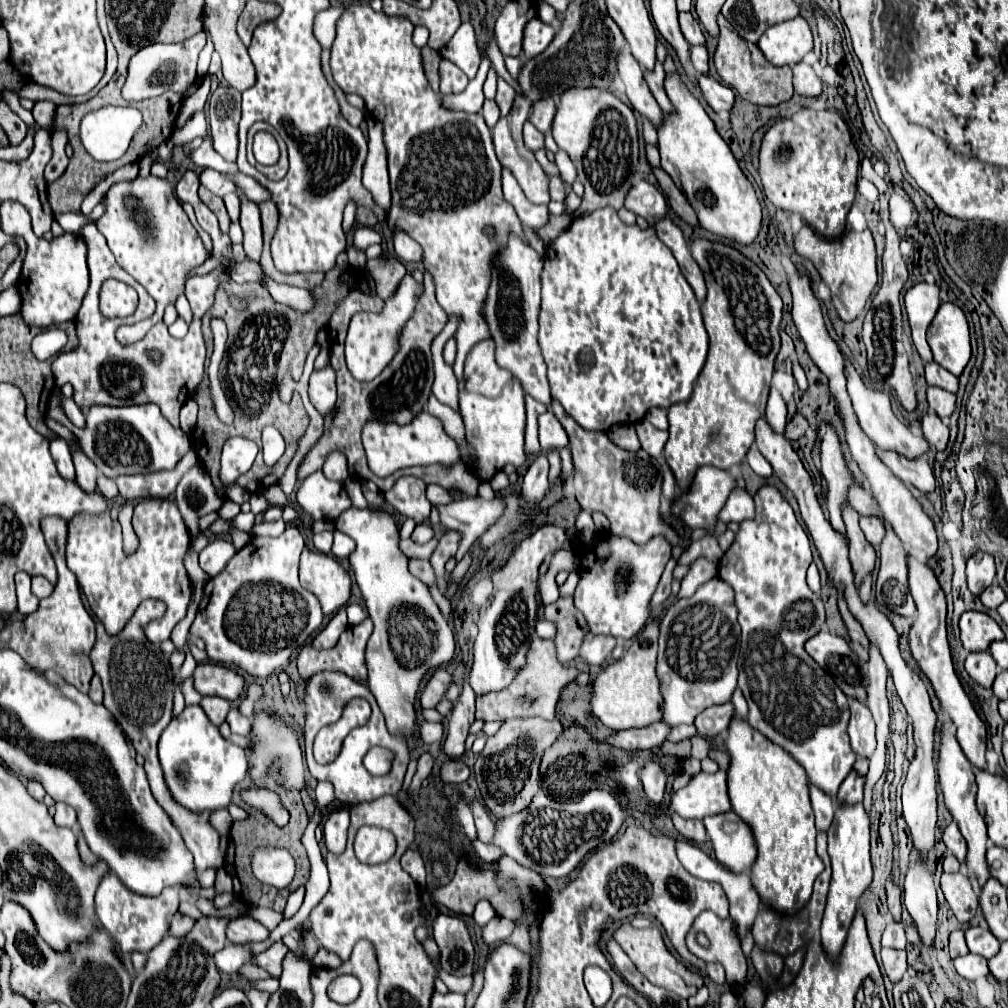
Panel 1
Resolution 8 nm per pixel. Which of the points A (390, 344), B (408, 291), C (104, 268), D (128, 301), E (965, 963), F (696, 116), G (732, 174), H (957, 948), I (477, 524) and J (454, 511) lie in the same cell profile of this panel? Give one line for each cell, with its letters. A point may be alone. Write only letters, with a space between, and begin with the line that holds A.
A B
C
D
E
F G
H
I J

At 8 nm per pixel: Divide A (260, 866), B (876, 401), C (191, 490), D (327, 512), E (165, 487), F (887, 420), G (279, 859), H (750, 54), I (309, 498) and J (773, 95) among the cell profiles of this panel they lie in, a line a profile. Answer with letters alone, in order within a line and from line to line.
A G
B F
C
D I
E
H J

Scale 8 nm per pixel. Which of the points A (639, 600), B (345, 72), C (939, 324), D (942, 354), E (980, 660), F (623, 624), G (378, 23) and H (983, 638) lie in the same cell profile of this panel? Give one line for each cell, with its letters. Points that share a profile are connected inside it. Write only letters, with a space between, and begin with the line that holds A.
A F
B G
C D
E
H

